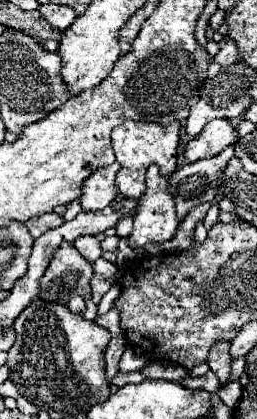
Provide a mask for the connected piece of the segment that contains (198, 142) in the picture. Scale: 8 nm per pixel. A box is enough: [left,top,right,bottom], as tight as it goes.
[186,120,238,162]

